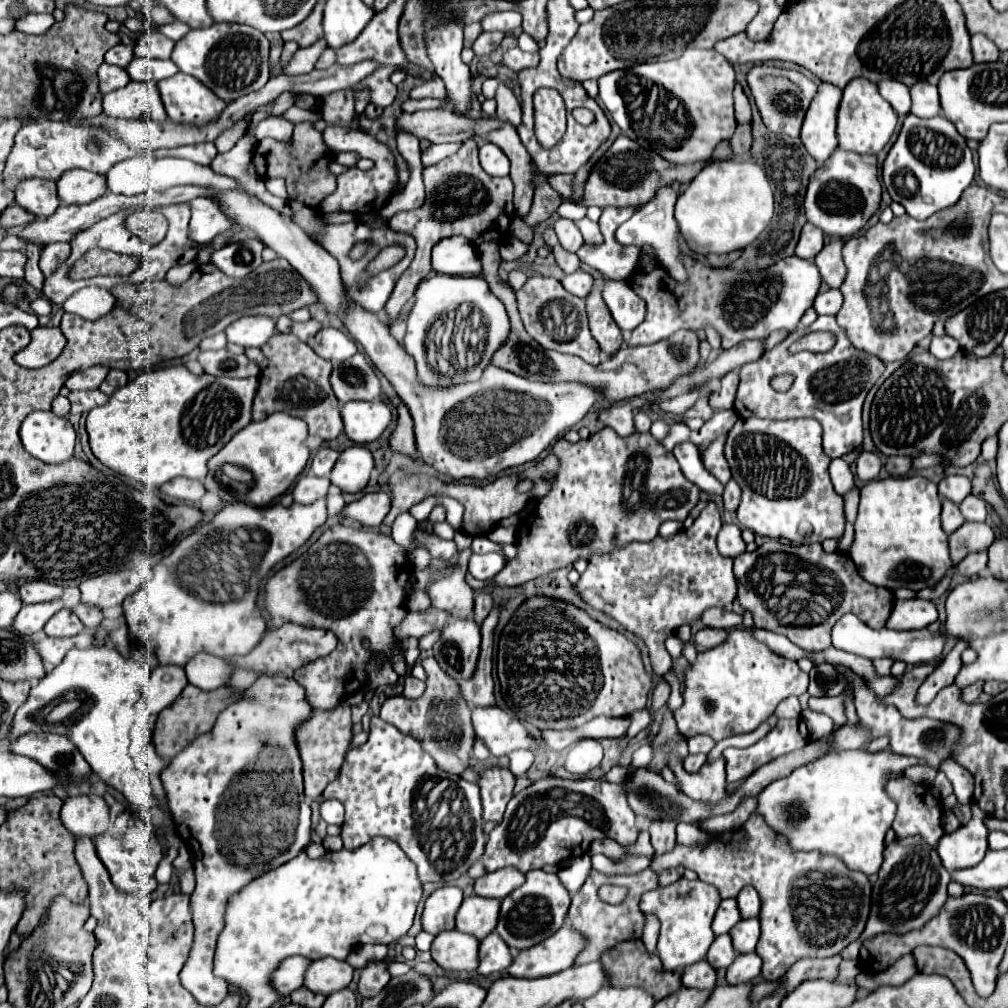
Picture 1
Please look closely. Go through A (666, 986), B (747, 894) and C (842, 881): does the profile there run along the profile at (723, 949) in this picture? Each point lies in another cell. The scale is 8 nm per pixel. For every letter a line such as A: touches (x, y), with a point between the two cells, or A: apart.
A: apart
B: apart
C: apart

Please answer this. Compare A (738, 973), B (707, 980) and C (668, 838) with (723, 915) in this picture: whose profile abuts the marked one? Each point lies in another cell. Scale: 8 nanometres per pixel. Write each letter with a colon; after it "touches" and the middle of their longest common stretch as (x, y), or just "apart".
A: apart
B: apart
C: apart

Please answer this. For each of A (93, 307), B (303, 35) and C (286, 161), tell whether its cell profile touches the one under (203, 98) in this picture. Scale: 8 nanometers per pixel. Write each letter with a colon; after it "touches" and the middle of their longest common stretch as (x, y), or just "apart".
A: apart
B: apart
C: apart

